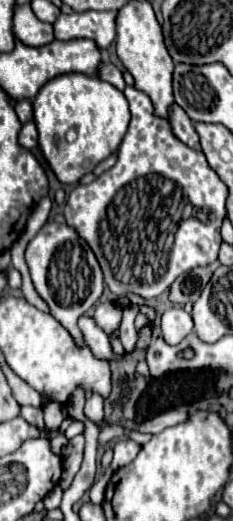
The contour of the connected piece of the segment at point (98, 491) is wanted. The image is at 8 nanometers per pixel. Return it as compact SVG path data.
M109 467L109 471L103 475L103 477L99 477L95 483L93 483L93 487L89 489L89 497L91 497L91 503L95 503L95 505L101 505L103 503L103 499L105 499L105 487L107 487L107 483L109 483L109 477L111 477L111 467Z

